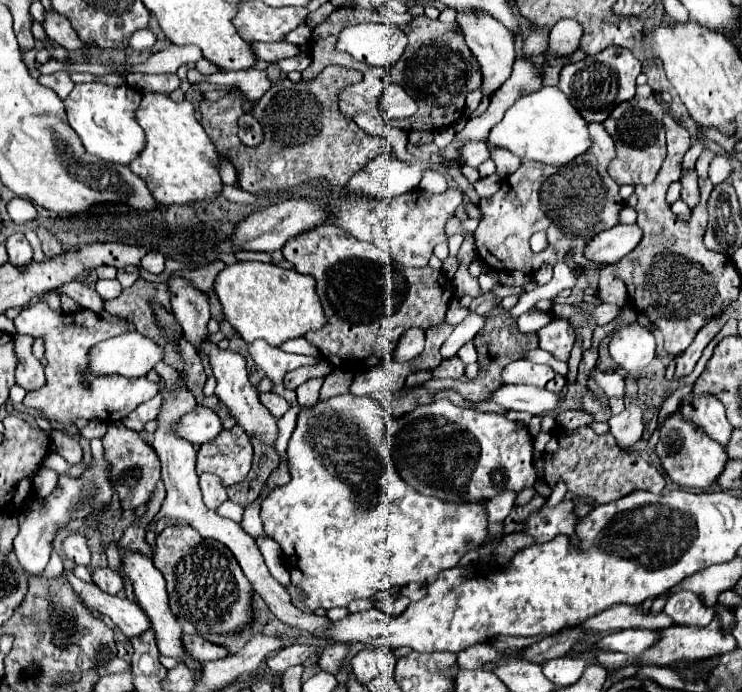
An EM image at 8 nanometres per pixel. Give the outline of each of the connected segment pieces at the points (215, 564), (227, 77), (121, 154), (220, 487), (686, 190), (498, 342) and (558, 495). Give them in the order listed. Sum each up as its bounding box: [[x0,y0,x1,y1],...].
[[153,525,253,635],[189,69,271,101],[65,83,145,165],[201,473,225,509],[681,171,699,209],[421,303,537,401],[546,482,567,507]]

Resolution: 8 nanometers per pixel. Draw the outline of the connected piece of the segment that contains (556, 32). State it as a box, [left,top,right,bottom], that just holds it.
[549,19,583,57]

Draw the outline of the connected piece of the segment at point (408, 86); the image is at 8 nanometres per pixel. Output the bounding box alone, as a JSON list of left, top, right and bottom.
[389,15,481,131]

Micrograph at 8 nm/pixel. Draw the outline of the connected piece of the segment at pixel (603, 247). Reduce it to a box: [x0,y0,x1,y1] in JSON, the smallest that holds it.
[585,223,643,263]

